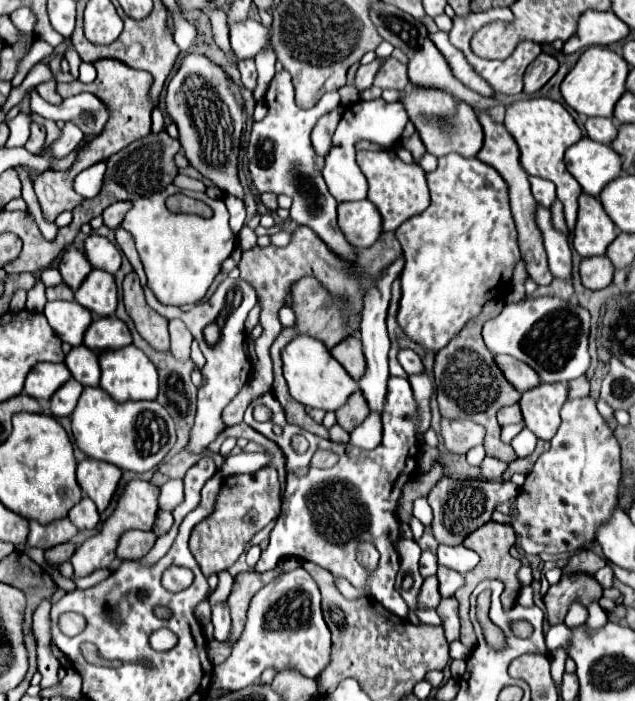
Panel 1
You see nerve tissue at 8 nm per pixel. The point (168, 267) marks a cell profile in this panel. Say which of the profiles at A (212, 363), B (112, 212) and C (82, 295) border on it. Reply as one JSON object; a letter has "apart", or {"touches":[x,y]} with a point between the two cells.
{"A":{"touches":[168,304]},"B":{"touches":[125,213]},"C":"apart"}

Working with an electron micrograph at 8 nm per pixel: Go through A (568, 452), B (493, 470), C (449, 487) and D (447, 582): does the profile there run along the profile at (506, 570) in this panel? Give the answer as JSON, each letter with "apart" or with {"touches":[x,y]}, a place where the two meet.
{"A":{"touches":[514,533]},"B":"apart","C":{"touches":[474,530]},"D":{"touches":[460,586]}}

